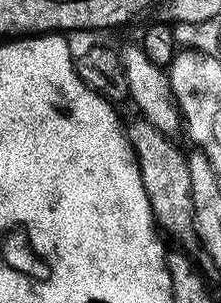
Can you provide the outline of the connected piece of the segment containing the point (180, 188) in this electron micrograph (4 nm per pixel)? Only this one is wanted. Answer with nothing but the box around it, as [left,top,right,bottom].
[128,119,196,247]

